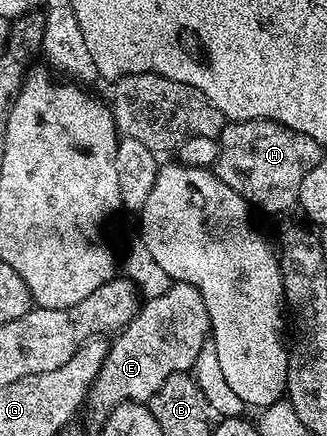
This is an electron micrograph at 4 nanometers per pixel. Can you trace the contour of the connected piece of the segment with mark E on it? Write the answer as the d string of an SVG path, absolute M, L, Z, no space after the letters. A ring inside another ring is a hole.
M174 282L162 296L149 299L115 338L118 339L109 345L102 371L92 387L93 397L98 397L106 408L124 401L146 404L173 374L193 371L200 350L210 338L208 308L204 308L195 286Z

